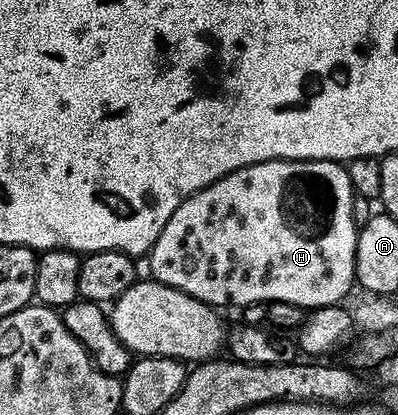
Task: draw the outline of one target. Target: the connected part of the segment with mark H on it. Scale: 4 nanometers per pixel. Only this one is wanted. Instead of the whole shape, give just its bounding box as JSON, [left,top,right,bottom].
[150,160,358,310]

